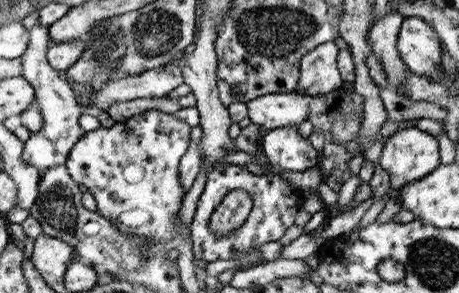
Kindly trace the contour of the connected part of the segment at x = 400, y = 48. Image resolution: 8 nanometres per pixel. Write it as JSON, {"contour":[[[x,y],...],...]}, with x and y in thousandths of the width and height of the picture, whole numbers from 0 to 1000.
{"contour":[[[882,58],[874,78],[874,99],[865,113],[865,140],[861,140],[861,164],[869,177],[869,198],[878,205],[885,229],[904,256],[932,263],[935,253],[952,239],[965,239],[961,215],[961,140],[948,116],[948,106],[922,75],[913,58]]]}

